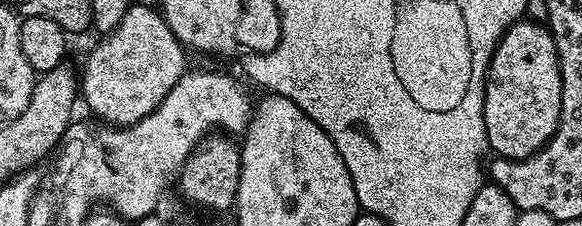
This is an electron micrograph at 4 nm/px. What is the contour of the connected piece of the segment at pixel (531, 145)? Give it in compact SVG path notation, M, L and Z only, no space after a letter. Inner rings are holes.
M540 21L513 23L500 38L484 77L484 120L488 146L499 158L528 159L552 140L560 124L562 77L552 32Z

